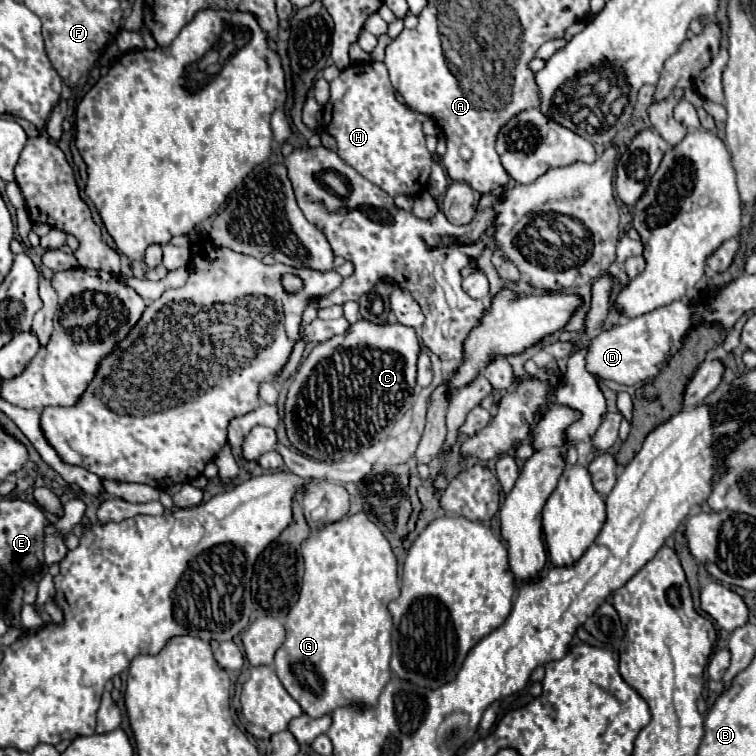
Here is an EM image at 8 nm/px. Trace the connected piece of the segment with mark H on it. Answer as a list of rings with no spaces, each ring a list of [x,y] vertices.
[[[383,62],[351,64],[341,70],[341,74],[331,82],[331,98],[323,108],[325,130],[337,140],[337,154],[355,168],[363,178],[383,188],[389,196],[411,196],[411,186],[415,192],[421,192],[431,174],[431,154],[425,146],[425,134],[421,130],[425,116],[399,104],[393,96],[393,86]]]

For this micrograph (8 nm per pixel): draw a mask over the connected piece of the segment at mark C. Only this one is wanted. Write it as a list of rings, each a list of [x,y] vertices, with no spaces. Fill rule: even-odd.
[[[359,320],[351,324],[343,336],[333,336],[331,340],[317,344],[293,374],[293,382],[287,392],[283,422],[291,446],[317,462],[333,462],[387,438],[393,424],[403,418],[413,404],[417,356],[419,338],[415,330],[391,322],[375,324]]]

